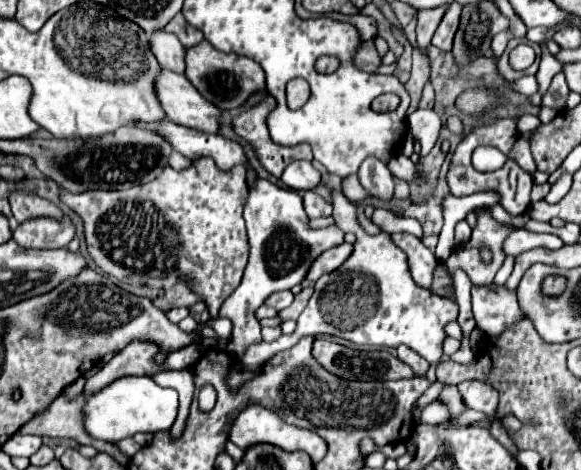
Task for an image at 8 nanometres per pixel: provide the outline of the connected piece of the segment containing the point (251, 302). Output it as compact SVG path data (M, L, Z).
M257 180L253 188L249 188L249 198L245 204L245 222L247 222L247 232L249 232L249 262L243 274L243 280L239 284L239 288L225 300L225 304L219 310L219 317L227 317L233 322L233 338L227 346L229 354L239 360L241 354L245 354L245 350L257 342L261 342L261 324L255 318L255 310L265 302L265 298L273 292L279 290L291 290L295 284L301 284L305 280L305 274L309 272L309 266L313 264L313 258L321 256L325 250L339 246L343 242L345 232L337 226L329 226L329 228L311 228L309 226L309 216L303 210L303 200L299 194L295 194L293 190L287 188L279 188L275 184L271 184L269 180Z

